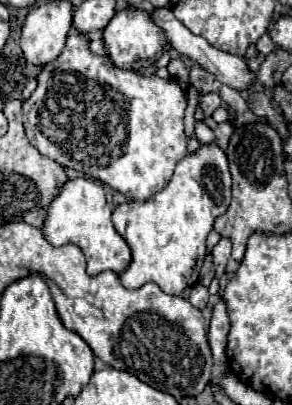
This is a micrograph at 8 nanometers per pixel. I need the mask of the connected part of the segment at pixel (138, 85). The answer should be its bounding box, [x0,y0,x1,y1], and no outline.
[24,30,186,200]

